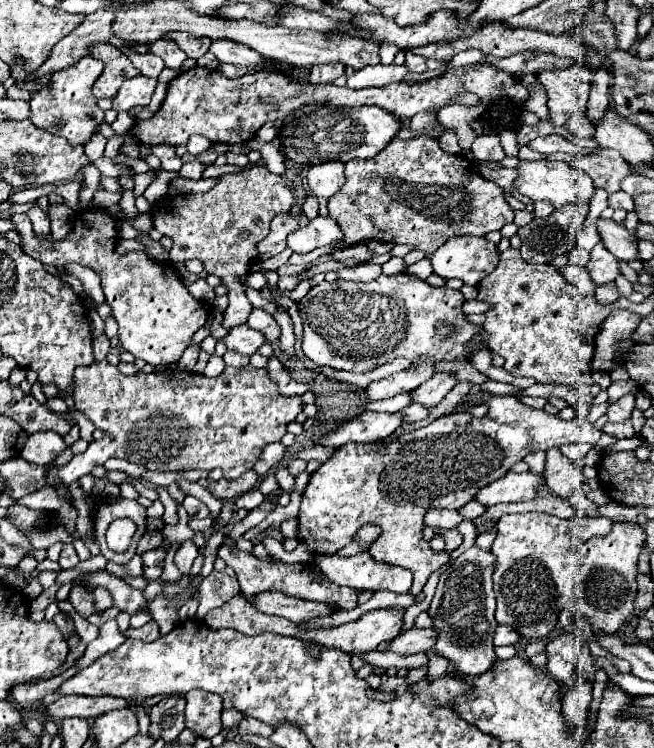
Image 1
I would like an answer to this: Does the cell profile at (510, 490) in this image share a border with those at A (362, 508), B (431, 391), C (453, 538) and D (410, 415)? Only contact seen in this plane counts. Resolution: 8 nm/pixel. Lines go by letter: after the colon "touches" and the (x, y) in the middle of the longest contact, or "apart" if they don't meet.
A: touches (492, 482)
B: apart
C: apart
D: apart

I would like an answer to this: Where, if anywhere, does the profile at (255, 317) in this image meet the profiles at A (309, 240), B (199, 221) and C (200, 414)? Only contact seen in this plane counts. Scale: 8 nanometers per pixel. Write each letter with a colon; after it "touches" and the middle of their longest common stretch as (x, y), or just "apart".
A: apart
B: touches (248, 316)
C: apart

